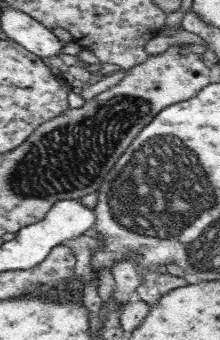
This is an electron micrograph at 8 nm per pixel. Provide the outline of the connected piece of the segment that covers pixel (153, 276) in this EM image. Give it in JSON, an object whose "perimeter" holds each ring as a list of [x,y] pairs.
{"perimeter":[[[156,269],[143,274],[141,282],[142,284],[135,290],[135,298],[140,298],[151,307],[154,307],[170,290],[188,285],[183,277],[159,272]]]}

